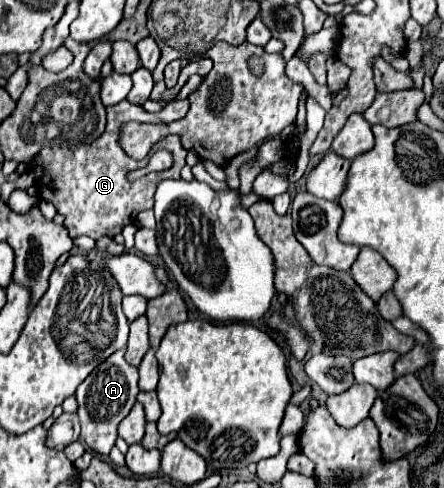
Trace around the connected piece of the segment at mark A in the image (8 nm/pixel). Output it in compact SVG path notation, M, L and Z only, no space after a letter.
M125 349L115 351L107 357L91 375L77 387L77 401L79 401L79 419L81 419L81 439L93 449L97 455L107 457L111 447L117 439L117 425L119 421L131 411L135 397L139 393L139 375L137 369L125 361Z

